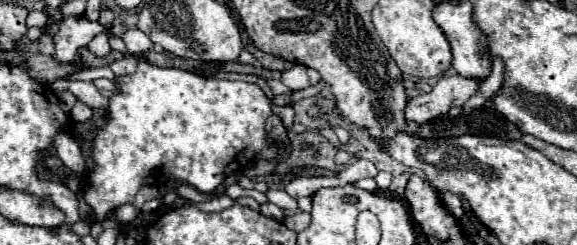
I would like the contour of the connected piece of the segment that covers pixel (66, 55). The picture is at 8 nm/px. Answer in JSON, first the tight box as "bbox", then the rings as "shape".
{"bbox":[56,16,106,64],"shape":[[[68,16],[62,20],[62,26],[56,40],[56,60],[60,64],[72,64],[76,50],[84,48],[96,34],[106,33],[100,22],[90,22],[86,16]]]}

